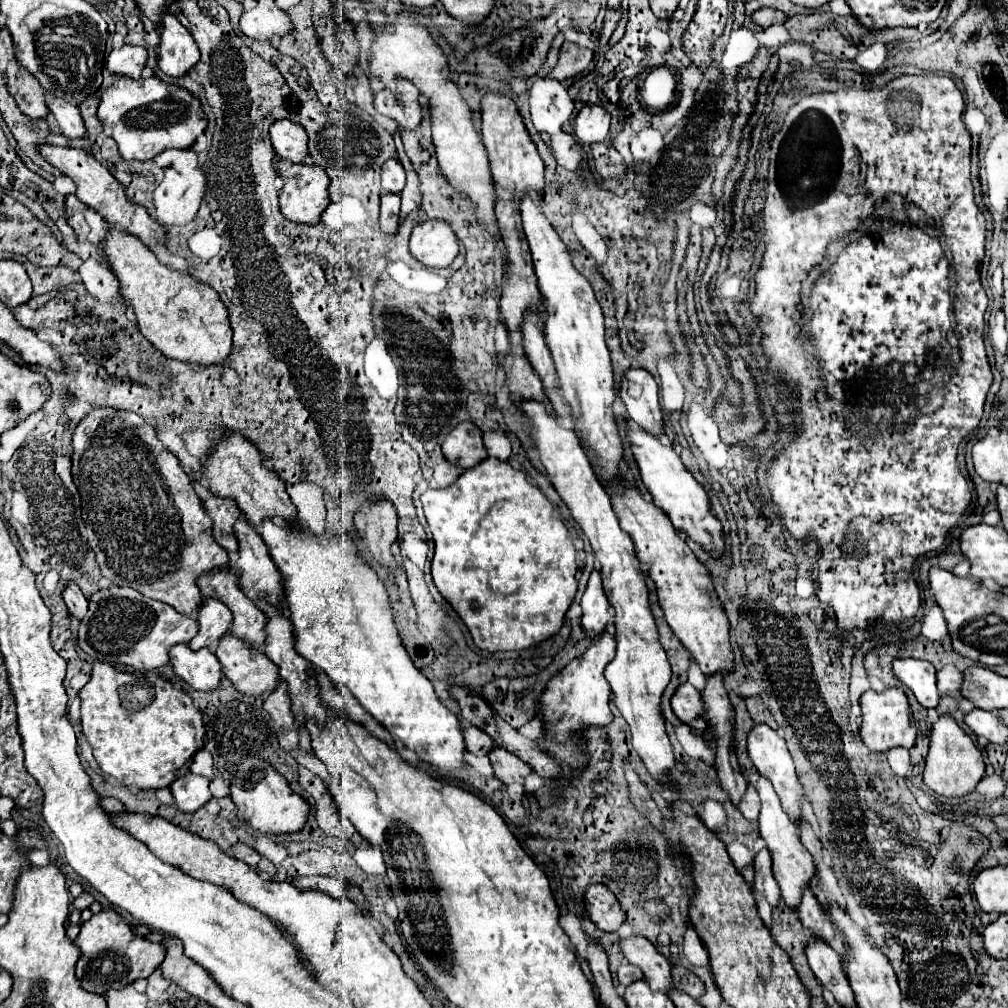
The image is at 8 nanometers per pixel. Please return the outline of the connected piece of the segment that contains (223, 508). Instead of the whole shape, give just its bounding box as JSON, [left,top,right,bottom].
[202,495,240,551]

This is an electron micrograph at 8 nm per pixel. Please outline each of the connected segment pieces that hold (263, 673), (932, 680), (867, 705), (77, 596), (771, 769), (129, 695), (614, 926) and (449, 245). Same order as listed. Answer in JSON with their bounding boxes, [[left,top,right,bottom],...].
[[216,633,278,695],[894,659,940,709],[860,689,916,751],[62,583,88,619],[748,725,806,825],[78,661,212,813],[584,885,626,933],[410,219,458,267]]

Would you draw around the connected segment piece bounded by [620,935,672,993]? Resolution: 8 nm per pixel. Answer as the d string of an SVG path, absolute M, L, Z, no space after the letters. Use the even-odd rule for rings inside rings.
M628 937L620 941L624 957L642 969L646 983L652 991L670 991L672 989L672 975L670 963L656 951L656 947L646 937Z

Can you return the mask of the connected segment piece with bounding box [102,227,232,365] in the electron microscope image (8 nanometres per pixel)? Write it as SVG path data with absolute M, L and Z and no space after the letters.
M110 227L102 251L120 281L120 295L130 299L142 335L166 357L186 363L222 363L232 349L232 329L224 303L206 283L188 273L162 265L156 255L134 235Z

